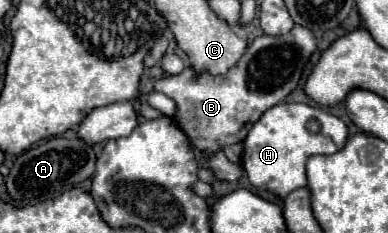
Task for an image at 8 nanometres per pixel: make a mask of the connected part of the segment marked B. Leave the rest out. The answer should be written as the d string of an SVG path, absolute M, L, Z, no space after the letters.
M294 25L294 29L282 37L256 37L240 61L224 75L210 75L206 71L196 73L188 65L182 73L156 81L154 91L164 93L176 103L172 121L184 131L190 147L194 151L212 153L218 147L242 143L256 119L260 119L260 115L270 107L282 103L298 87L306 63L314 51L314 33L306 27Z

